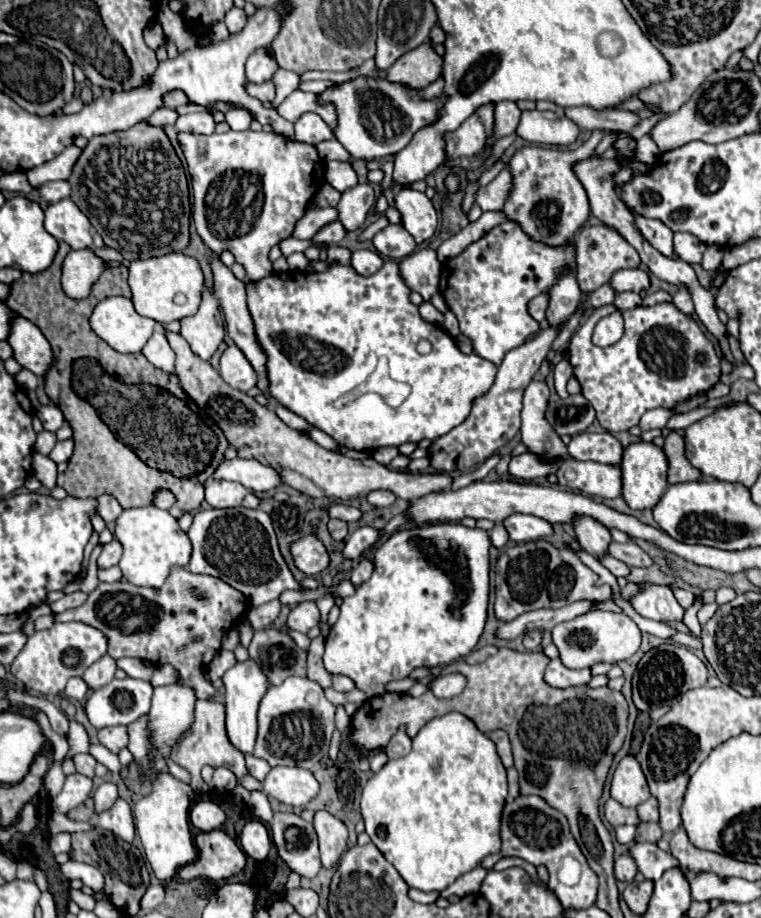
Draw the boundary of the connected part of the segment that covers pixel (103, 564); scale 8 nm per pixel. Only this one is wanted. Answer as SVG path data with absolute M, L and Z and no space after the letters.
M113 538L109 544L103 546L103 552L101 552L99 560L97 560L97 566L99 566L99 568L111 568L111 566L119 564L121 554L123 554L123 546L121 546L119 540Z

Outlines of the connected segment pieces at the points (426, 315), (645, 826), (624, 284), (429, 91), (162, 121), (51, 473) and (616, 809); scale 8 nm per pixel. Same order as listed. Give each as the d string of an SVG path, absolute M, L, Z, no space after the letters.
M421 304L419 306L419 312L421 312L421 316L423 316L423 320L427 320L427 322L431 322L431 324L435 324L435 326L441 326L443 324L443 314L433 306L433 304Z
M643 822L637 826L635 842L657 842L661 838L661 828L655 822Z
M633 268L633 270L617 270L611 280L609 280L611 288L615 292L641 292L641 290L647 290L649 288L649 276L639 270L639 268Z
M439 76L433 84L429 84L425 90L421 90L421 94L423 94L423 98L435 98L443 92L443 86L445 86L445 80L443 80L443 76Z
M157 108L151 118L149 124L159 124L159 126L167 126L167 124L175 124L175 120L179 118L179 114L173 108Z
M33 450L31 454L31 474L45 486L45 488L55 488L57 484L57 464L53 460L49 460L47 456L39 454L37 450Z
M607 800L607 804L605 804L605 818L613 826L619 826L619 824L633 824L633 826L637 826L639 824L637 812L633 808L621 806L615 800Z

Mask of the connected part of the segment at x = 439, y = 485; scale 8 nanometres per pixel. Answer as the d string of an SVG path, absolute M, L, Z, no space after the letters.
M165 332L165 334L176 355L173 374L179 378L179 386L193 400L193 404L197 404L203 416L209 418L223 432L229 446L237 450L237 458L247 458L247 460L253 458L273 468L279 474L281 482L287 484L289 488L299 490L301 494L307 494L311 498L325 496L325 498L343 500L343 502L351 498L367 496L369 492L379 488L389 490L395 496L403 500L411 500L411 502L431 492L449 488L451 478L447 474L395 472L375 462L373 458L367 458L361 462L361 460L353 460L353 458L321 448L311 438L289 428L273 412L273 408L265 408L255 398L249 398L245 392L231 388L209 362L203 364L203 360L195 360L195 354L191 352L191 348L187 348L187 340L183 340L183 336L175 332Z

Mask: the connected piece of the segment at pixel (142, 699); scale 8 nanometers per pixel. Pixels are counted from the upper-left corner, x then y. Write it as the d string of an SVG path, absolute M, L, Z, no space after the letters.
M125 678L95 690L85 704L89 722L101 730L107 726L127 726L151 708L153 686L143 680Z

